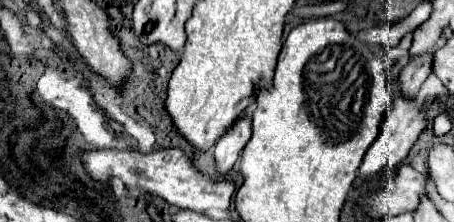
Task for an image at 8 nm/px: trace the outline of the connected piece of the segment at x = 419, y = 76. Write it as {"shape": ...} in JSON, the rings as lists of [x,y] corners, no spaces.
{"shape":[[[427,52],[427,54],[419,54],[419,56],[411,56],[409,58],[409,64],[401,70],[399,74],[399,86],[401,86],[401,92],[409,98],[413,98],[421,84],[427,80],[427,76],[431,74],[431,66],[433,66],[433,54]]]}

